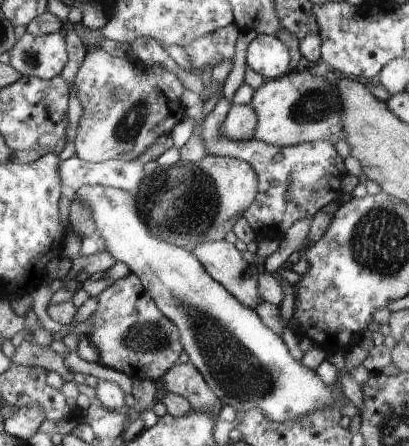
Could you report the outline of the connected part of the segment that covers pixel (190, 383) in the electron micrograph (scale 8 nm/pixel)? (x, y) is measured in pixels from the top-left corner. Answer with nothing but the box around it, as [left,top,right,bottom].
[159,362,223,419]

